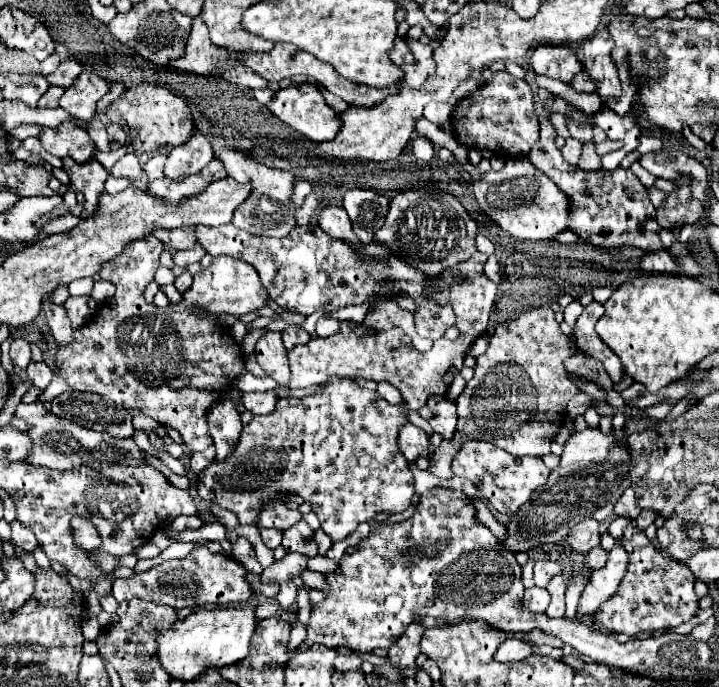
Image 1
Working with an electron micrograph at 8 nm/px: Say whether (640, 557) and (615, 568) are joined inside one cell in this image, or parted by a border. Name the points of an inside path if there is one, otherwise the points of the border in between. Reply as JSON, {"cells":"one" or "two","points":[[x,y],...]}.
{"cells":"two","points":[[593,618],[599,606],[611,598],[619,589],[619,584],[623,580],[629,565],[629,554]]}

